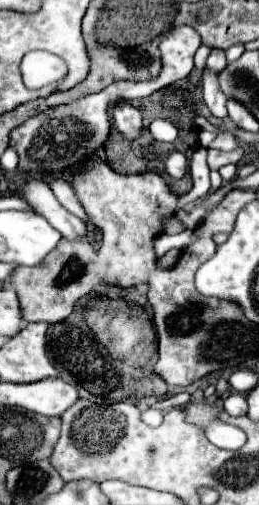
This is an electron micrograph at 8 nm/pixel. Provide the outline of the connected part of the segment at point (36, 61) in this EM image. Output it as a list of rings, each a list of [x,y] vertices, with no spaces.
[[[44,51],[27,53],[27,60],[22,62],[27,72],[21,72],[22,80],[30,89],[38,89],[57,80],[60,75],[67,74],[67,66],[63,60],[55,60],[54,56]]]

